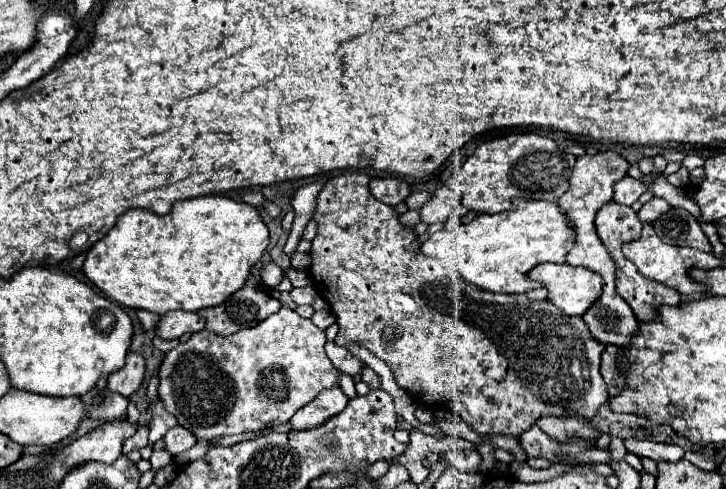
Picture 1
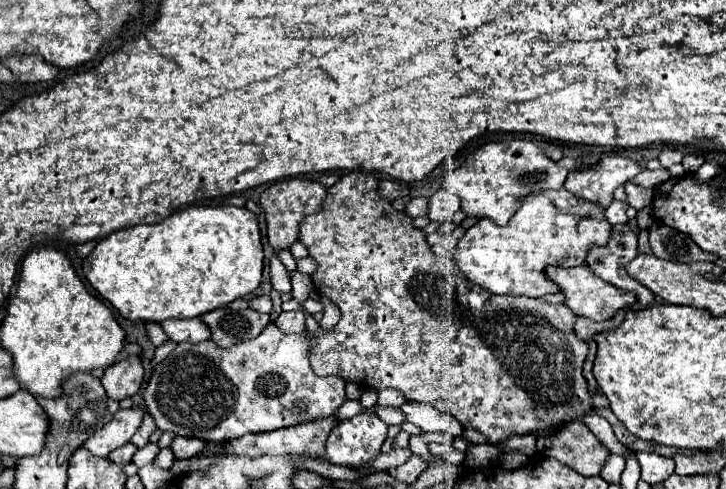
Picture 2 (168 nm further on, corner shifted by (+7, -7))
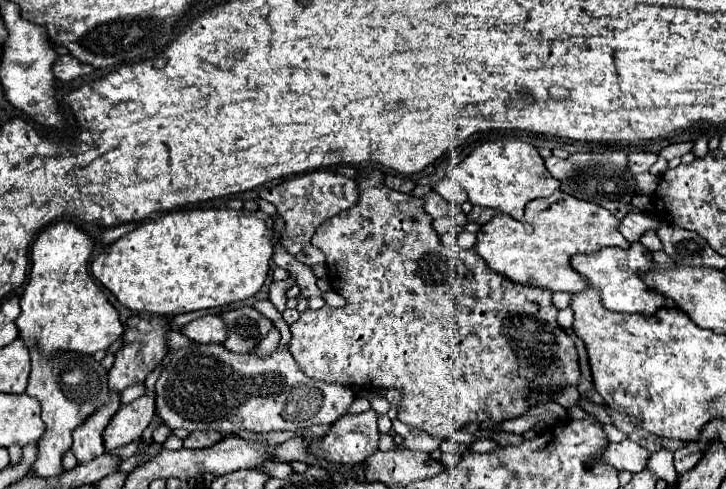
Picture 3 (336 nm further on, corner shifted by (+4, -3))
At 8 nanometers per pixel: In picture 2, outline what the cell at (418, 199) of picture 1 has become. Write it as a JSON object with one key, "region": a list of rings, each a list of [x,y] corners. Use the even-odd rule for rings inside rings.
{"region":[[[414,197],[414,199],[410,199],[410,203],[406,205],[406,213],[408,213],[410,217],[426,215],[426,213],[428,213],[428,199],[424,199],[424,197]]]}

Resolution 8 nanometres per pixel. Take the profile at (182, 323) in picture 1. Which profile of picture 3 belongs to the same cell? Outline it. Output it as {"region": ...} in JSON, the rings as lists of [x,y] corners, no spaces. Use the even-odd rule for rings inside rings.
{"region":[[[205,315],[181,329],[183,335],[197,343],[225,343],[227,325],[221,315]]]}

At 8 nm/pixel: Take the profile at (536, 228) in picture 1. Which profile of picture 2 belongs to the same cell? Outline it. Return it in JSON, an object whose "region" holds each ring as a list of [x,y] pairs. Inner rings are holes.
{"region":[[[562,187],[558,191],[544,191],[520,199],[518,211],[504,227],[496,225],[488,217],[478,219],[476,225],[472,225],[464,237],[458,239],[452,259],[464,277],[490,293],[542,297],[546,293],[560,291],[558,285],[544,275],[548,265],[582,265],[588,247],[594,243],[606,245],[610,231],[612,227],[600,207],[574,197]]]}

